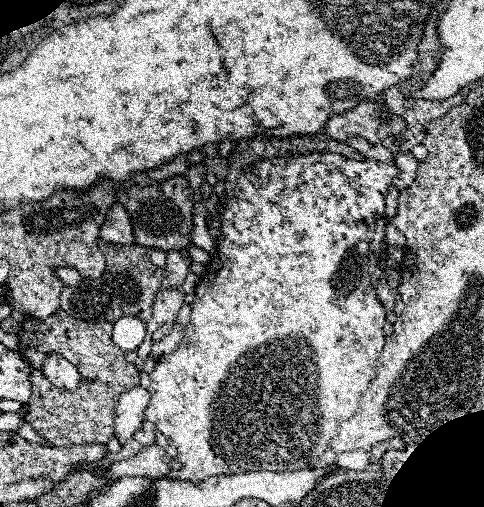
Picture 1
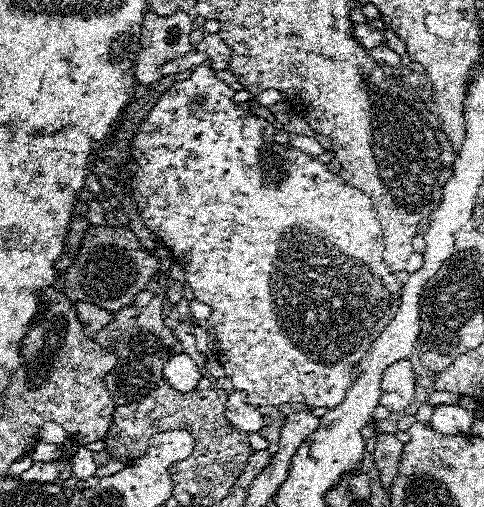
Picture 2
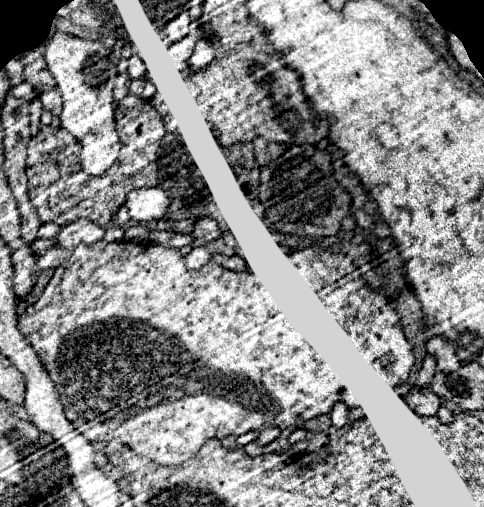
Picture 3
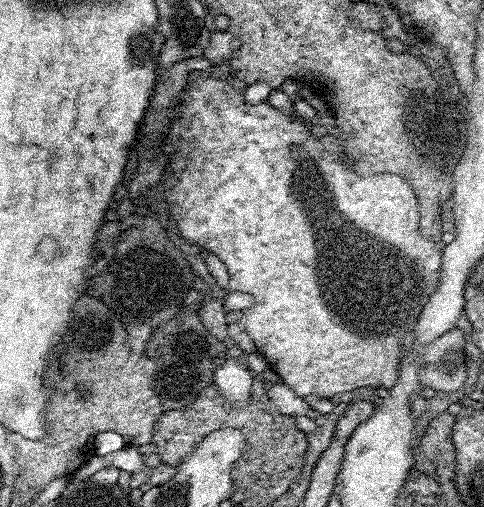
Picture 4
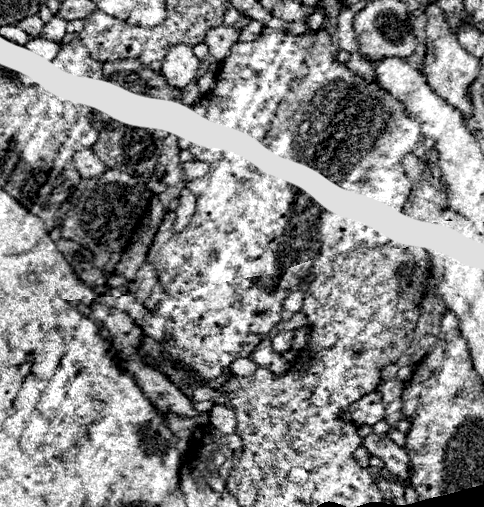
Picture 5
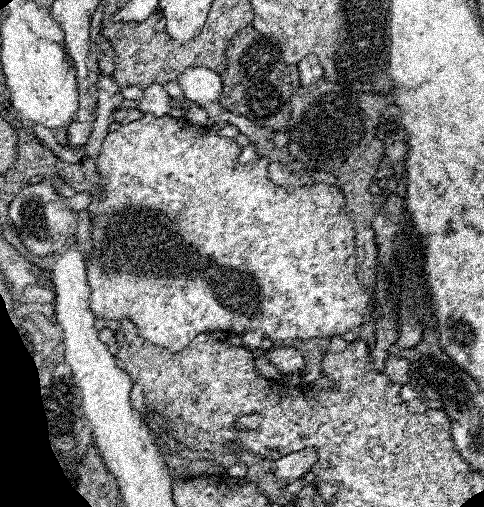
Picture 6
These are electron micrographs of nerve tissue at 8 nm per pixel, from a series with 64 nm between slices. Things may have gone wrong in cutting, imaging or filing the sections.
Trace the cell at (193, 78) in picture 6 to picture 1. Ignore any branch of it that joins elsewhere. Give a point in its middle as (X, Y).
(127, 333)

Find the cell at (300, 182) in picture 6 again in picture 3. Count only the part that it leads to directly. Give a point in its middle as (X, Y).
(235, 263)

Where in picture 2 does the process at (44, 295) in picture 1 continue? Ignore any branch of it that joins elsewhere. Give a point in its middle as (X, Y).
(61, 378)

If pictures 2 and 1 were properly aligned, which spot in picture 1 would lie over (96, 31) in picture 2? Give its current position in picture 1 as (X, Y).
(344, 60)

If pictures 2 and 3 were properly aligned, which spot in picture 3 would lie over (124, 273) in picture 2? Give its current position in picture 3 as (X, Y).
(291, 205)

